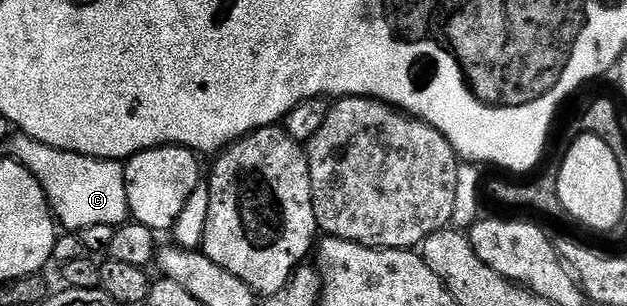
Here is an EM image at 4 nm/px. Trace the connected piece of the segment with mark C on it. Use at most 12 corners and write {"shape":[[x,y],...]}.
{"shape":[[45,148],[42,184],[65,230],[129,220],[120,161]]}

